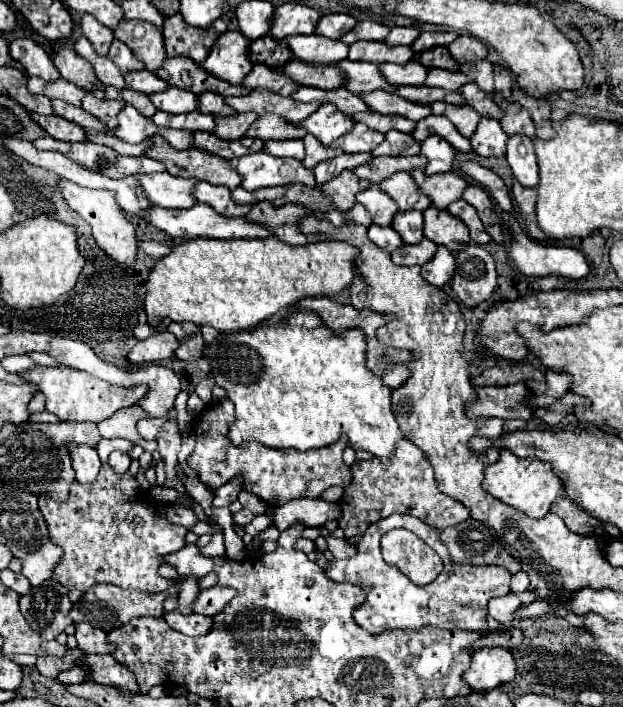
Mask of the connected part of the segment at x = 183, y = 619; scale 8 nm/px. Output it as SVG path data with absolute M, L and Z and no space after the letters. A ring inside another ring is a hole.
M180 612L164 614L164 620L170 624L170 628L174 628L186 636L204 636L206 632L210 632L210 628L214 624L214 620L210 616L202 616L202 614L184 616Z

